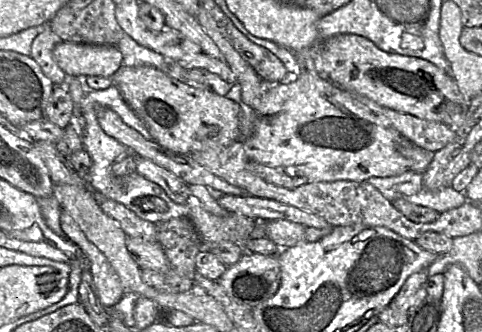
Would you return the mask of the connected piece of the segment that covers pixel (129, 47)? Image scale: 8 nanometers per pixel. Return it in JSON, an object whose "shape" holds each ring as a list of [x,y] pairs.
{"shape":[[[123,33],[117,47],[123,54],[123,66],[153,66],[161,71],[167,71],[168,59],[162,54],[140,45],[128,34]]]}

